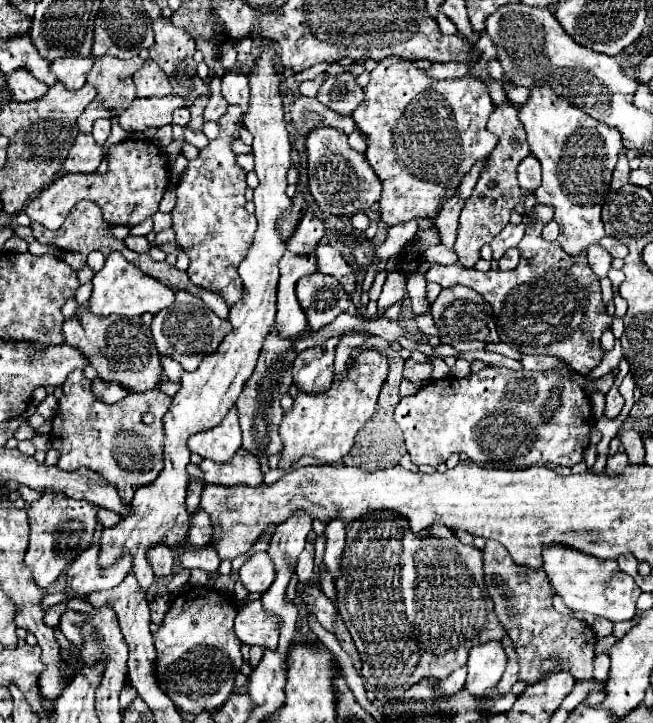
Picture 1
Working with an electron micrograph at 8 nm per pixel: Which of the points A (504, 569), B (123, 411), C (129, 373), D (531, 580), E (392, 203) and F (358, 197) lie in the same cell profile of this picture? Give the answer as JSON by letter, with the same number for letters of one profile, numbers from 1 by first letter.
{"A":1,"B":2,"C":3,"D":1,"E":4,"F":5}

